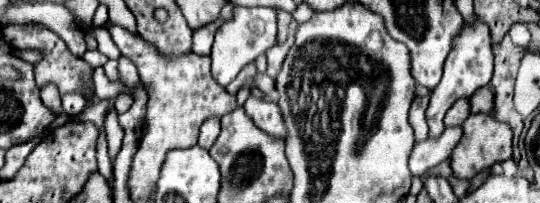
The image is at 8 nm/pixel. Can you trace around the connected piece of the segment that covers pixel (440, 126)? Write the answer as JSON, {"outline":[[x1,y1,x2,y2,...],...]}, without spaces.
{"outline":[[476,20,472,26,464,26,464,30,460,32,460,36,456,38,454,46,452,46,452,54,446,60,444,66,444,76,440,80,440,84,432,90,430,94,430,104,426,108,426,122,428,122,428,138,438,138,444,132,444,114,448,112,448,108,458,100,458,98,468,98,472,96,480,86,486,86,492,78,492,68,494,68,494,56,492,56,492,40,488,34,488,26,482,24,480,20]]}

